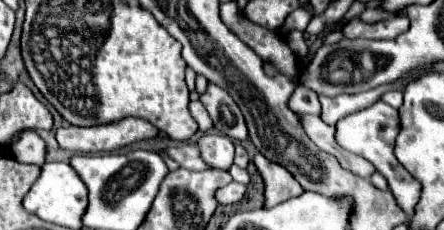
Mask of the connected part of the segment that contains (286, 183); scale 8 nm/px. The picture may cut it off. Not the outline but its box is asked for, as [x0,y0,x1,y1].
[252,154,304,208]

